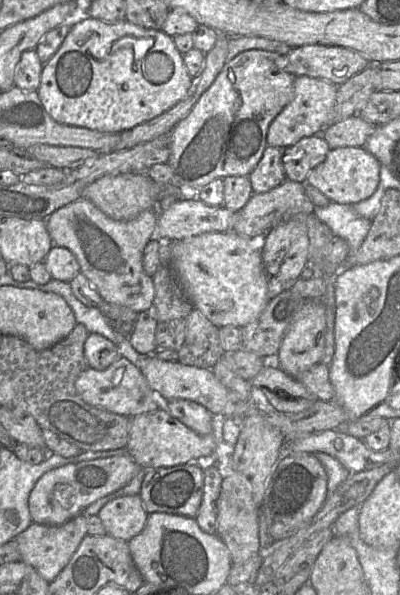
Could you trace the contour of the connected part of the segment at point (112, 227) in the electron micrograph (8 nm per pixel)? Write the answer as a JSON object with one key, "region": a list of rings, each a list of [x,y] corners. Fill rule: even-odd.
{"region":[[[81,197],[53,212],[45,222],[54,246],[65,247],[75,255],[80,272],[103,301],[140,313],[152,306],[155,297],[153,278],[143,268],[143,253],[146,245],[157,238],[159,215],[160,212],[150,209],[131,220],[116,221]]]}

